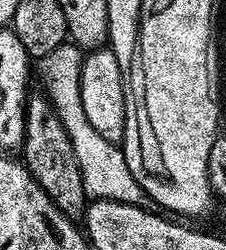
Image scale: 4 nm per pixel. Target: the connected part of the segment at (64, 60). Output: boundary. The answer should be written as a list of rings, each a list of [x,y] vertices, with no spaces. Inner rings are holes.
[[[72,42],[55,46],[51,54],[40,57],[41,84],[49,105],[59,114],[67,138],[71,138],[71,150],[75,150],[75,162],[79,162],[79,174],[83,174],[83,186],[86,197],[93,200],[114,200],[128,204],[146,203],[145,191],[135,182],[131,166],[127,166],[124,151],[118,145],[107,142],[103,134],[97,133],[87,122],[87,113],[83,111],[83,98],[79,98],[79,74],[81,73],[82,49]]]

